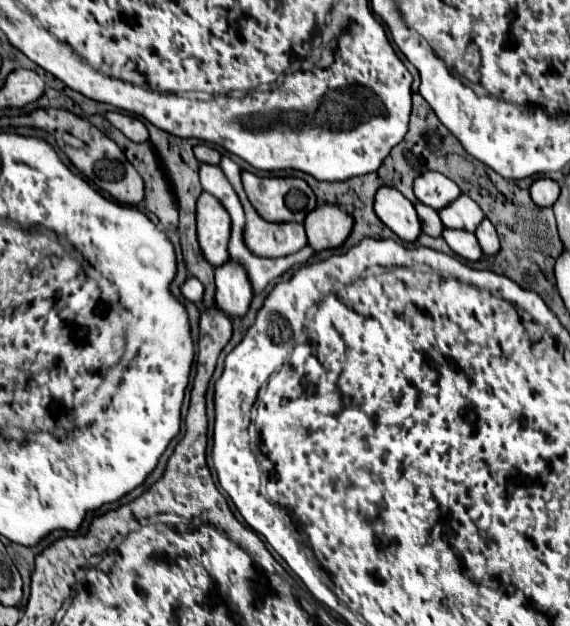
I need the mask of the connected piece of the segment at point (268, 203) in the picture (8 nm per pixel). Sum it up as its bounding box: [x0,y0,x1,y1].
[242,171,316,223]

